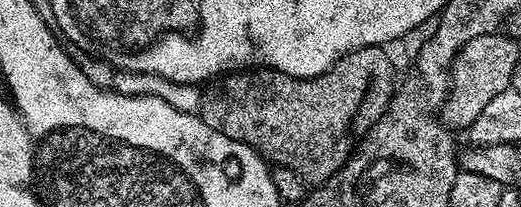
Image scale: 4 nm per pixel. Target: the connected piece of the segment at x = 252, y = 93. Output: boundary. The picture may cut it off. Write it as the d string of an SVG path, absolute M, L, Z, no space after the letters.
M381 45L353 49L318 77L293 77L261 67L225 74L203 88L207 89L202 93L200 116L208 127L212 127L212 131L220 131L220 135L228 135L228 139L236 139L252 147L271 166L291 168L299 173L307 186L317 187L340 171L351 152L352 142L365 137L390 105L390 99L396 92L396 80L394 65L386 52Z

